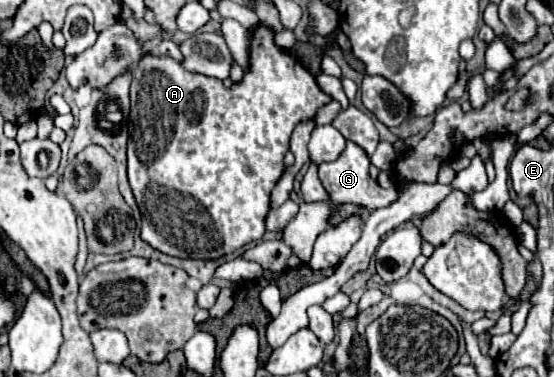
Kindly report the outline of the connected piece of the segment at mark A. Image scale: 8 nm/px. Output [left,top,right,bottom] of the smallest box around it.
[127,24,331,258]

